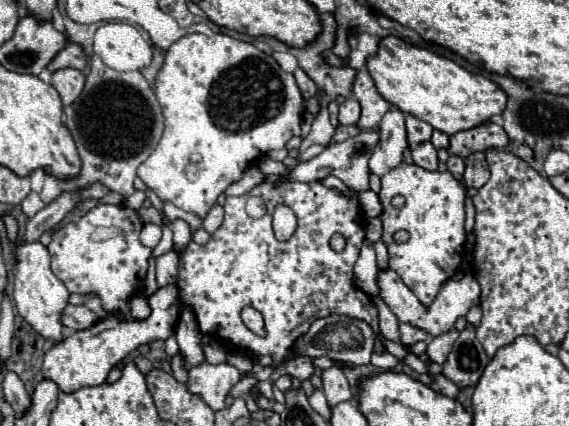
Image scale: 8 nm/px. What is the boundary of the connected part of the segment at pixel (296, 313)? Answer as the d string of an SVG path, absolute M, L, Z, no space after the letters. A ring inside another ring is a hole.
M321 181L299 183L261 183L243 197L225 197L225 221L211 235L207 245L187 245L179 257L179 299L187 305L199 323L203 335L219 341L227 351L259 359L271 355L277 365L271 381L279 377L293 377L307 381L315 373L313 357L301 357L293 353L295 341L309 331L315 319L327 315L349 315L371 325L375 333L375 351L385 351L379 333L379 311L369 295L357 285L353 265L361 253L365 239L365 227L357 197L347 197L337 189L325 187ZM251 195L259 195L265 201L267 213L261 219L251 219L245 213L245 201ZM287 205L293 209L299 225L293 237L285 243L275 239L273 233L273 209ZM335 233L341 233L347 241L341 253L333 251L329 241ZM251 305L265 319L265 337L257 337L249 331L239 313Z

